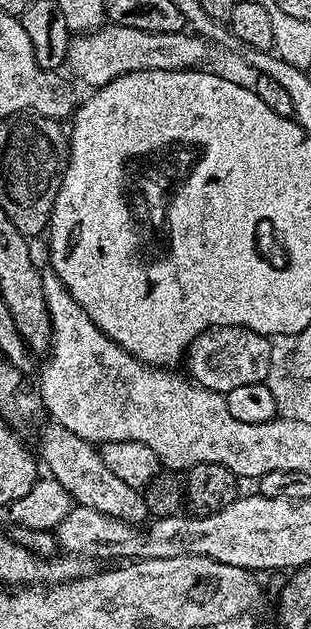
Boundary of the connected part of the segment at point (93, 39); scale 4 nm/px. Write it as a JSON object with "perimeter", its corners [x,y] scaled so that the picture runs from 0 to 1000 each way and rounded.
{"perimeter":[[[334,40],[299,49],[254,52],[238,57],[215,79],[212,105],[267,132],[283,132],[283,140],[315,141],[370,130],[376,122],[402,116],[441,116],[444,113],[489,113],[492,110],[531,110],[534,113],[611,113],[656,105],[666,94],[672,70],[646,56],[605,52],[598,48],[556,52],[492,52],[453,46],[415,46],[412,43],[373,43]]]}

